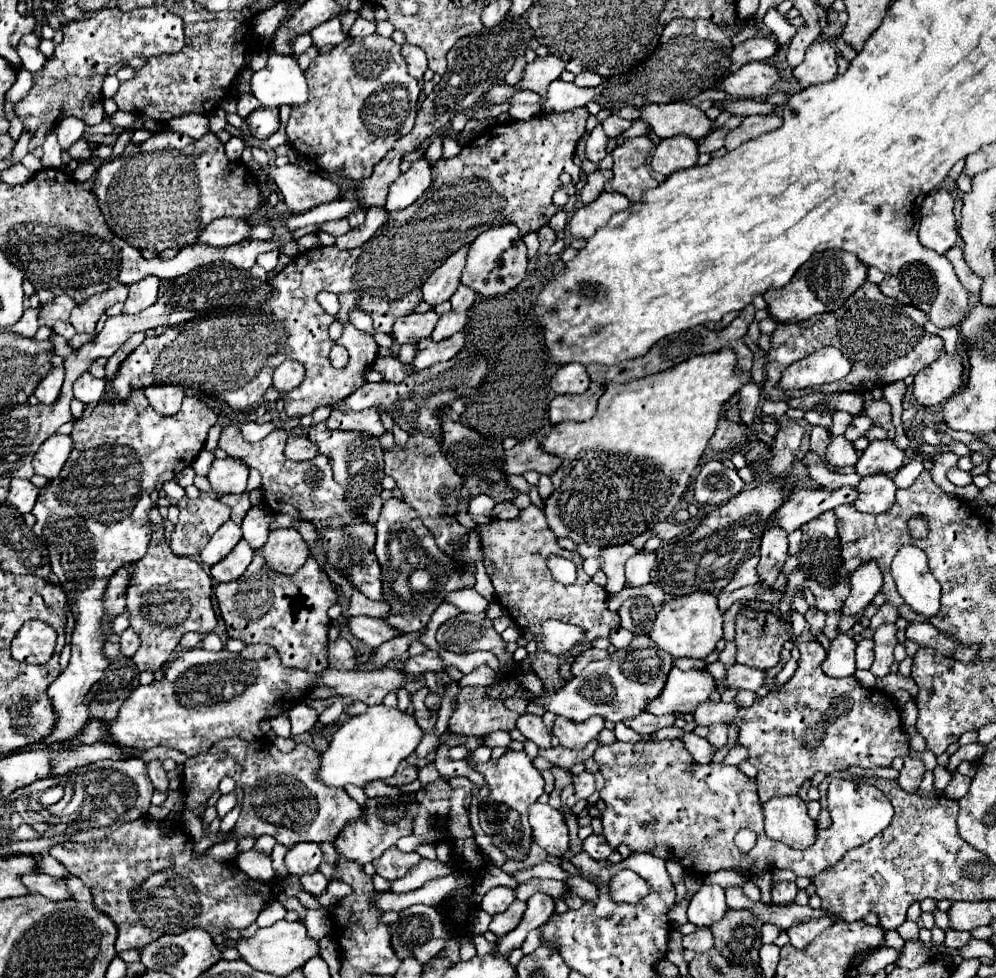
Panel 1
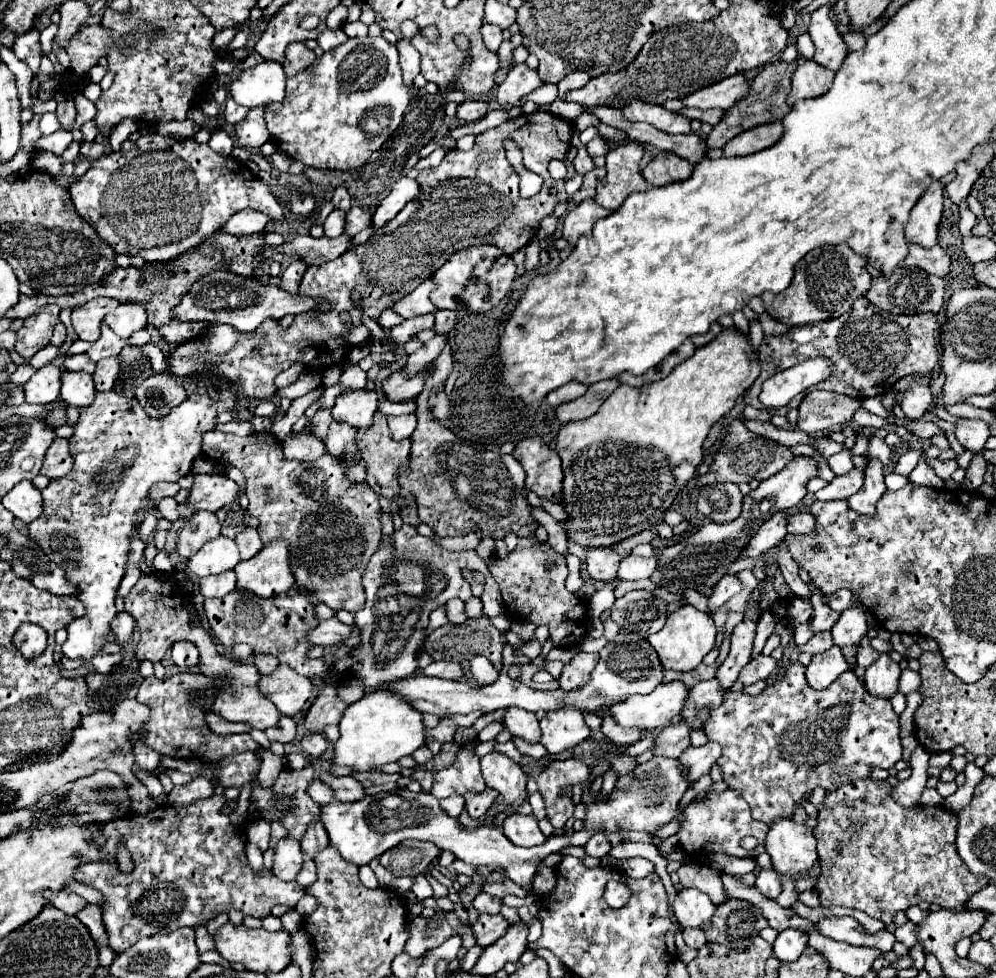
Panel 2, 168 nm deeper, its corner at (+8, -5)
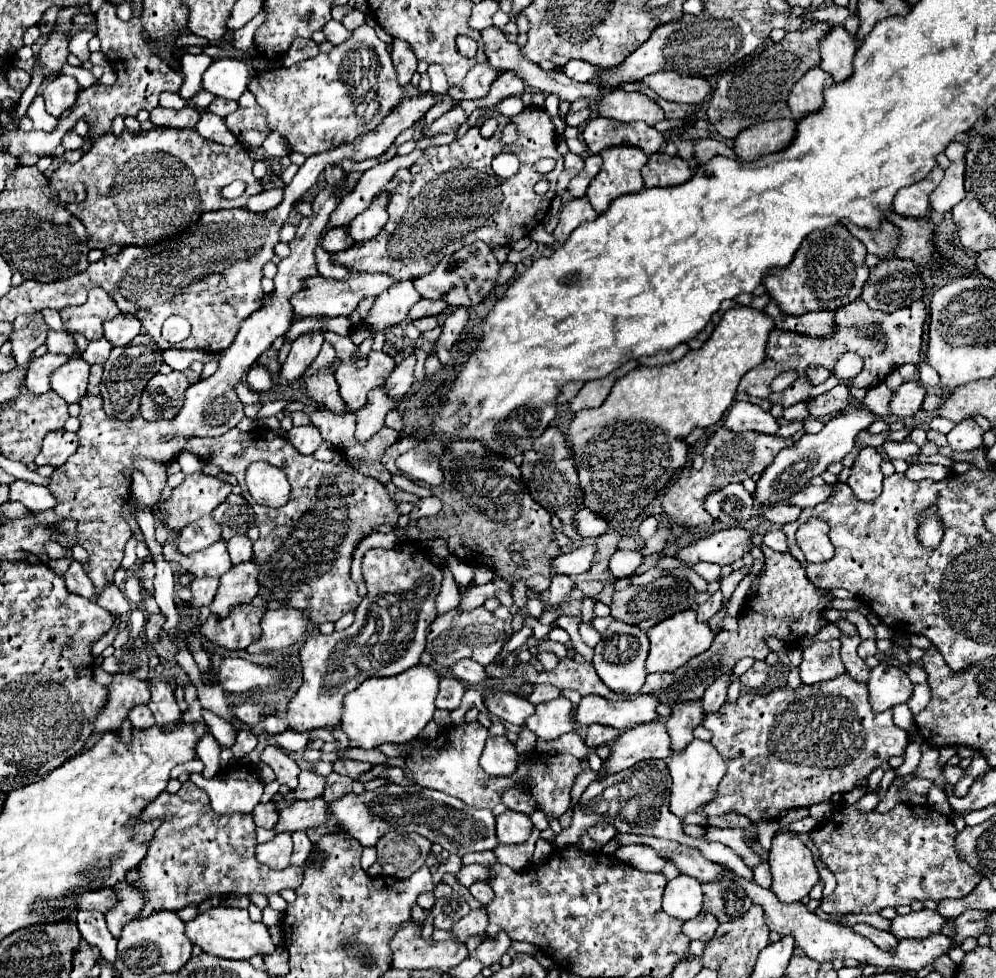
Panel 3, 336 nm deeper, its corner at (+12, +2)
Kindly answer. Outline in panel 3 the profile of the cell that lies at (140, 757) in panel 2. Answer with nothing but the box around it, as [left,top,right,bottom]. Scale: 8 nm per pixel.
[129,704,155,728]

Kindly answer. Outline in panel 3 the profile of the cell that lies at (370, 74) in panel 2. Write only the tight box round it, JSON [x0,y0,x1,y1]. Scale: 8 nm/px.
[249,24,403,156]

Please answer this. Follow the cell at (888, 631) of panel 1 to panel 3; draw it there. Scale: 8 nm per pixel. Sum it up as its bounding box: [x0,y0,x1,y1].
[867,662,913,712]

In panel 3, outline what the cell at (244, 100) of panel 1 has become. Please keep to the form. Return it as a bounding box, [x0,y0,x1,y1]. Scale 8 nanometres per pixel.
[207,98,237,118]

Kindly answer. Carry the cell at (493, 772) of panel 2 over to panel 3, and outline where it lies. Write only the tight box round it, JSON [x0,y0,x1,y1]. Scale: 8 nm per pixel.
[481,736,517,776]

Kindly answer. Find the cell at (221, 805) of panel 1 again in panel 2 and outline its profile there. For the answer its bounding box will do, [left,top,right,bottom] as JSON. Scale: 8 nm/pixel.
[75,793,305,953]

